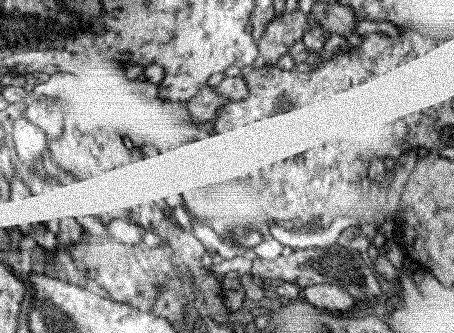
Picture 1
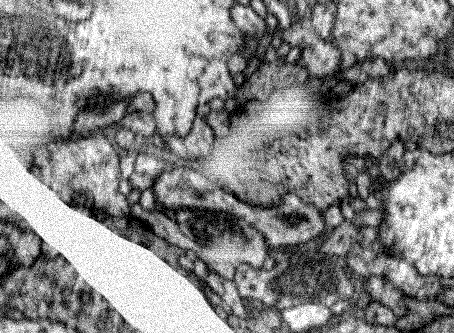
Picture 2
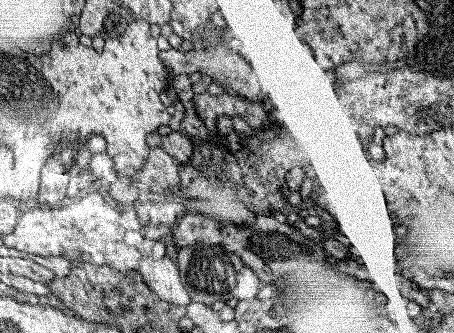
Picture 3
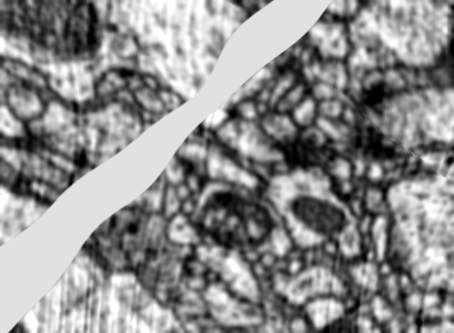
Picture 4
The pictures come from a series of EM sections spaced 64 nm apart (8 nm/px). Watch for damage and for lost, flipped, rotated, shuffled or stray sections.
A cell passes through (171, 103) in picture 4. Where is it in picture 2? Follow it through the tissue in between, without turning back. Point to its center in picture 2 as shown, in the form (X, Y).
(144, 123)

